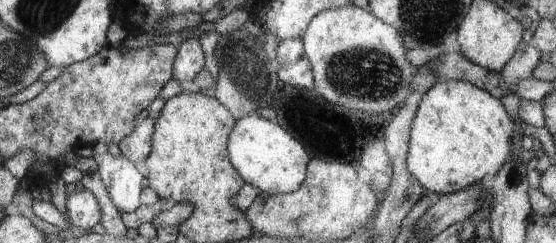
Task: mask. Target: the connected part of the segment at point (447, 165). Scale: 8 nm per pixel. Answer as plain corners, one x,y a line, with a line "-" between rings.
439,80
423,96
411,122
407,170
430,193
446,195
459,192
470,184
481,182
488,174
495,176
507,164
515,150
514,132
514,120
505,112
500,99
490,91
459,80

